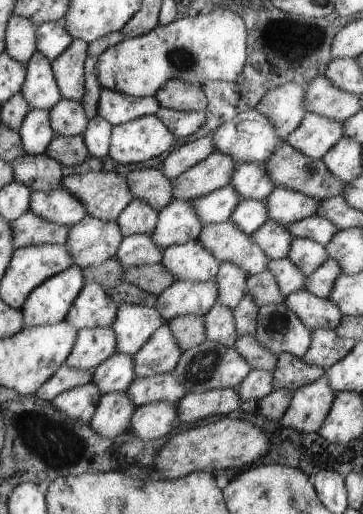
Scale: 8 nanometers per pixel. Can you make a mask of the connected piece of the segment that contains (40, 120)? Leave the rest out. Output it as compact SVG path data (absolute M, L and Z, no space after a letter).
M31 109L24 117L19 130L27 155L41 155L48 148L50 141L55 137L50 121L50 111Z

